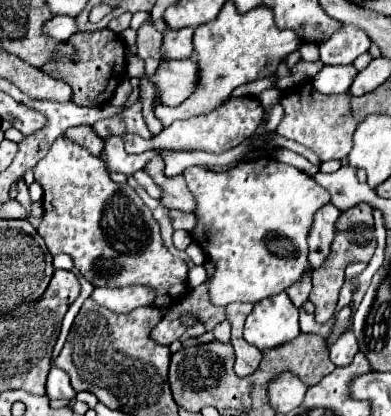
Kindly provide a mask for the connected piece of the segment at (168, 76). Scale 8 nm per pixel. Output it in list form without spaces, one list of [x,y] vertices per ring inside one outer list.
[[[169,59],[163,61],[157,73],[151,77],[161,93],[161,101],[165,105],[183,103],[195,89],[199,79],[199,63],[195,59]]]

